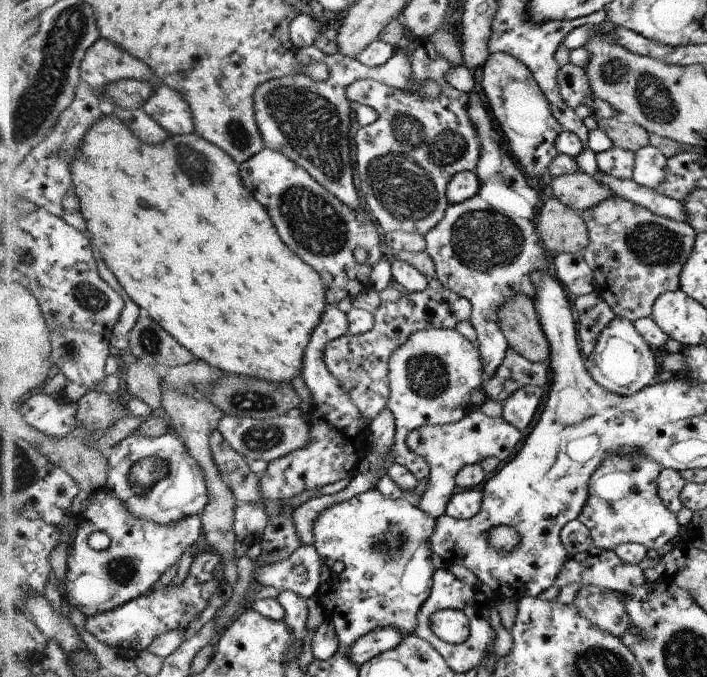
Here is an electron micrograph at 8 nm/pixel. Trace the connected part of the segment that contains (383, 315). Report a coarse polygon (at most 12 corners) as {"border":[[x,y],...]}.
{"border":[[431,287],[381,302],[375,326],[326,344],[327,368],[374,420],[394,352],[416,331],[470,322],[471,301]]}

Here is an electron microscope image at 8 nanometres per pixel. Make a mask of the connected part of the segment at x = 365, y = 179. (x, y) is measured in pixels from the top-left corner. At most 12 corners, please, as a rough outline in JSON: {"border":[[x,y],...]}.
{"border":[[409,33],[414,88],[347,96],[354,131],[357,183],[383,232],[425,236],[455,175],[482,154],[453,65]]}

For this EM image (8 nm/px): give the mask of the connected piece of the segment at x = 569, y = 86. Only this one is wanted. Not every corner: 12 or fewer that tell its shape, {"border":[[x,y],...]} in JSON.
{"border":[[570,62],[559,67],[563,100],[579,116],[621,116],[596,98],[586,71]]}

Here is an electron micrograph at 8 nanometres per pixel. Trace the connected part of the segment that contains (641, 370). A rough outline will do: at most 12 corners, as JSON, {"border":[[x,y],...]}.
{"border":[[616,316],[586,366],[596,384],[622,396],[663,377],[660,359]]}

